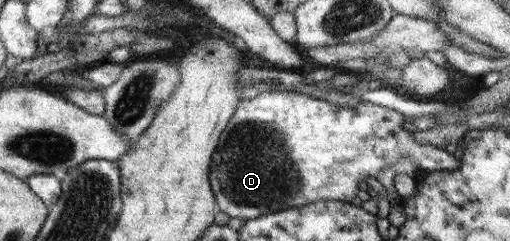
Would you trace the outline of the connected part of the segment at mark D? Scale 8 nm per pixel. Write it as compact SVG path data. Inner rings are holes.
M282 91L282 92L265 92L264 94L258 94L248 100L242 100L238 102L234 116L230 119L230 122L226 125L226 128L219 136L220 142L216 147L216 150L212 155L212 163L210 165L210 188L212 188L212 194L216 200L216 206L218 211L224 212L231 216L231 218L244 218L247 220L254 219L258 216L268 215L274 212L284 211L288 208L301 208L305 205L317 202L317 201L339 201L350 203L354 197L357 196L358 182L364 182L368 177L376 179L376 175L386 169L386 167L392 167L396 163L400 163L401 160L413 160L420 169L427 172L435 171L453 171L460 168L459 158L456 159L453 154L449 154L446 149L438 148L436 145L420 144L415 139L415 133L409 126L409 120L397 110L383 107L368 101L362 101L356 106L336 106L326 100L314 98L312 96L298 93L295 91Z

